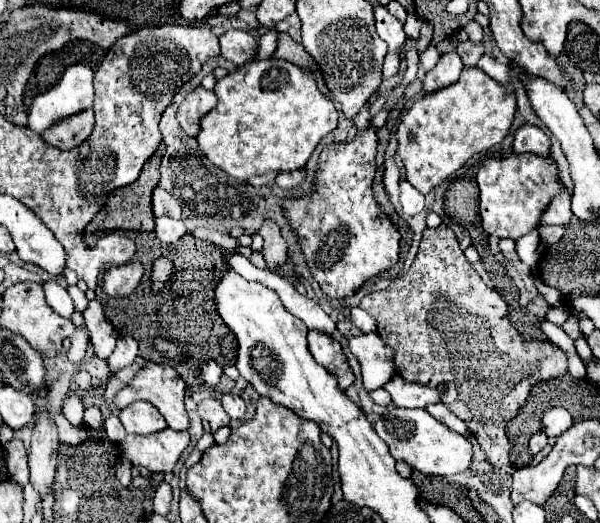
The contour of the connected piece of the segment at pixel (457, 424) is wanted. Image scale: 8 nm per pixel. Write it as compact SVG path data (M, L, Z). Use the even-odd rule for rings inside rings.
M431 404L429 408L427 408L427 412L435 418L435 420L439 420L439 422L443 422L445 426L449 426L451 430L455 430L455 432L459 432L459 434L463 434L463 436L467 436L467 438L475 438L475 434L467 428L467 424L463 424L463 420L459 420L445 404Z

